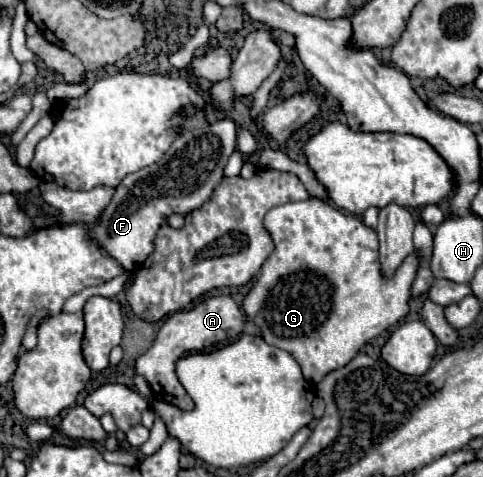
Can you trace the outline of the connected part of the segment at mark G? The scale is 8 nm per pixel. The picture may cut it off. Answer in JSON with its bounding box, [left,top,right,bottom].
[242,198,418,384]

